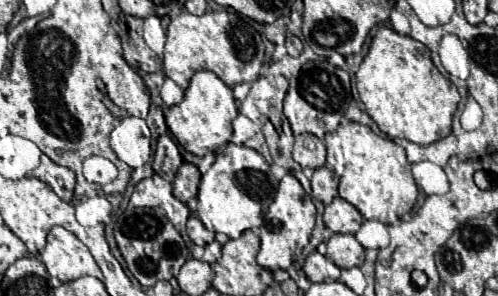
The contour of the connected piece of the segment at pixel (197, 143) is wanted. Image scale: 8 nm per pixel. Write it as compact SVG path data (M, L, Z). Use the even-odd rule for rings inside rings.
M200 70L192 76L190 86L184 92L182 104L174 104L166 110L166 124L174 138L188 152L196 156L204 156L208 152L216 152L220 146L228 144L232 138L232 120L238 116L236 100L232 88L226 86L214 72Z

